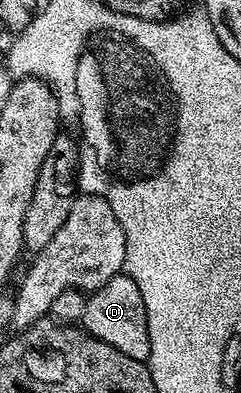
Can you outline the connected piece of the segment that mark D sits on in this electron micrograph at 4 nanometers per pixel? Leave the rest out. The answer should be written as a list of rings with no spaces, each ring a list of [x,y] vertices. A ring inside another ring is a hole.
[[[123,272],[115,274],[102,288],[91,291],[87,295],[88,303],[84,313],[83,329],[93,334],[102,344],[110,344],[122,356],[130,356],[130,360],[147,362],[150,356],[150,332],[146,304],[142,304],[142,292],[138,292],[138,284],[130,280]]]

